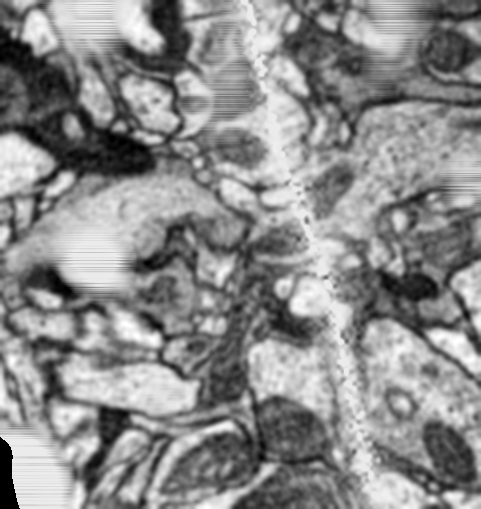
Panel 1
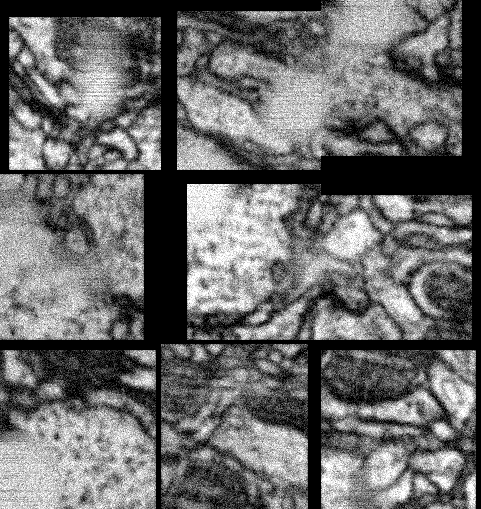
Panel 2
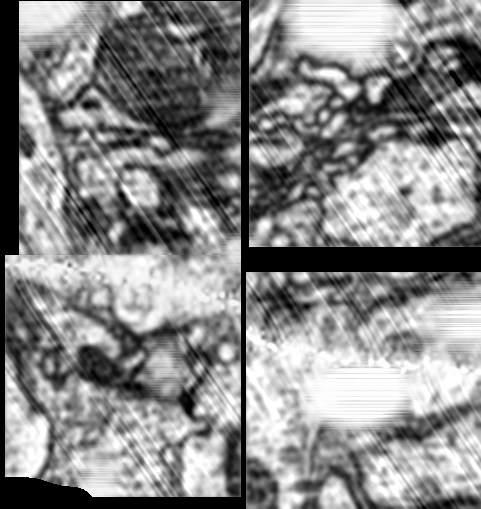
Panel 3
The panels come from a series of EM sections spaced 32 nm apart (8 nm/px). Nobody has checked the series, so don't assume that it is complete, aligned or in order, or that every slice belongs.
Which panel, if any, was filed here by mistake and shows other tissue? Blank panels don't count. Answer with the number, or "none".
1

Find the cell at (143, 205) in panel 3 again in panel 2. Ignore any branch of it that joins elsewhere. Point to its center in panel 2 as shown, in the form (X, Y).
(382, 468)

